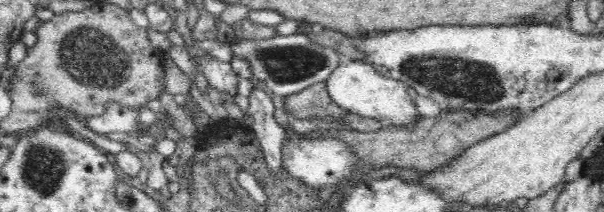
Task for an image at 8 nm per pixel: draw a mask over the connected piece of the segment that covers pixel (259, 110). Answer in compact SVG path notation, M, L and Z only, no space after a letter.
M253 87L248 96L247 109L254 118L253 131L260 142L268 171L272 176L282 168L281 147L284 142L284 130L275 121L273 98L267 91Z

